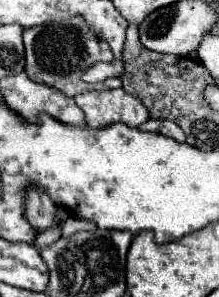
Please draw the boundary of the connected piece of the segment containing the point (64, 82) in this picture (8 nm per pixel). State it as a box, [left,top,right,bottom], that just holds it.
[24,17,122,97]

